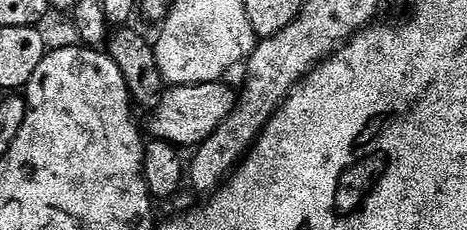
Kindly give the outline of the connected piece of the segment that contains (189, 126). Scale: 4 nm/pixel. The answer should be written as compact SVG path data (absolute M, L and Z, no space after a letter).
M228 82L200 83L190 87L170 86L162 94L159 102L152 108L148 134L154 139L172 143L178 149L196 149L204 139L211 137L223 121L233 112L238 92L228 87Z

